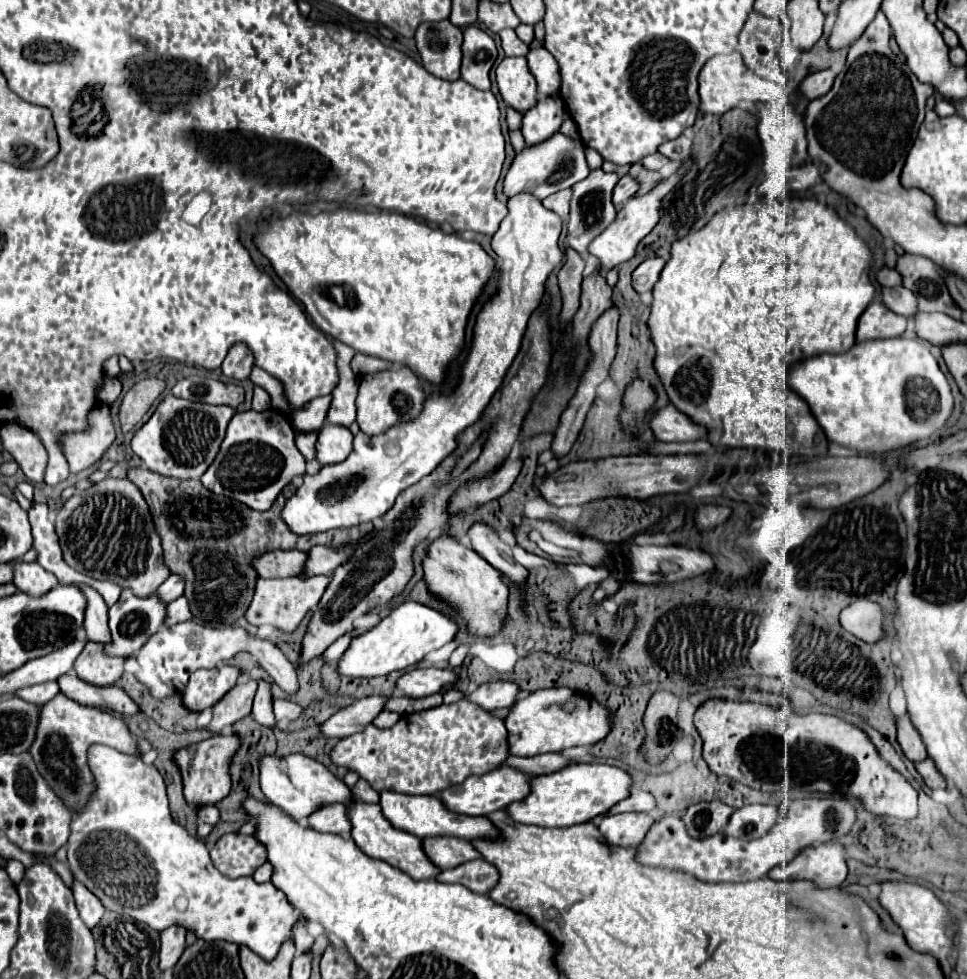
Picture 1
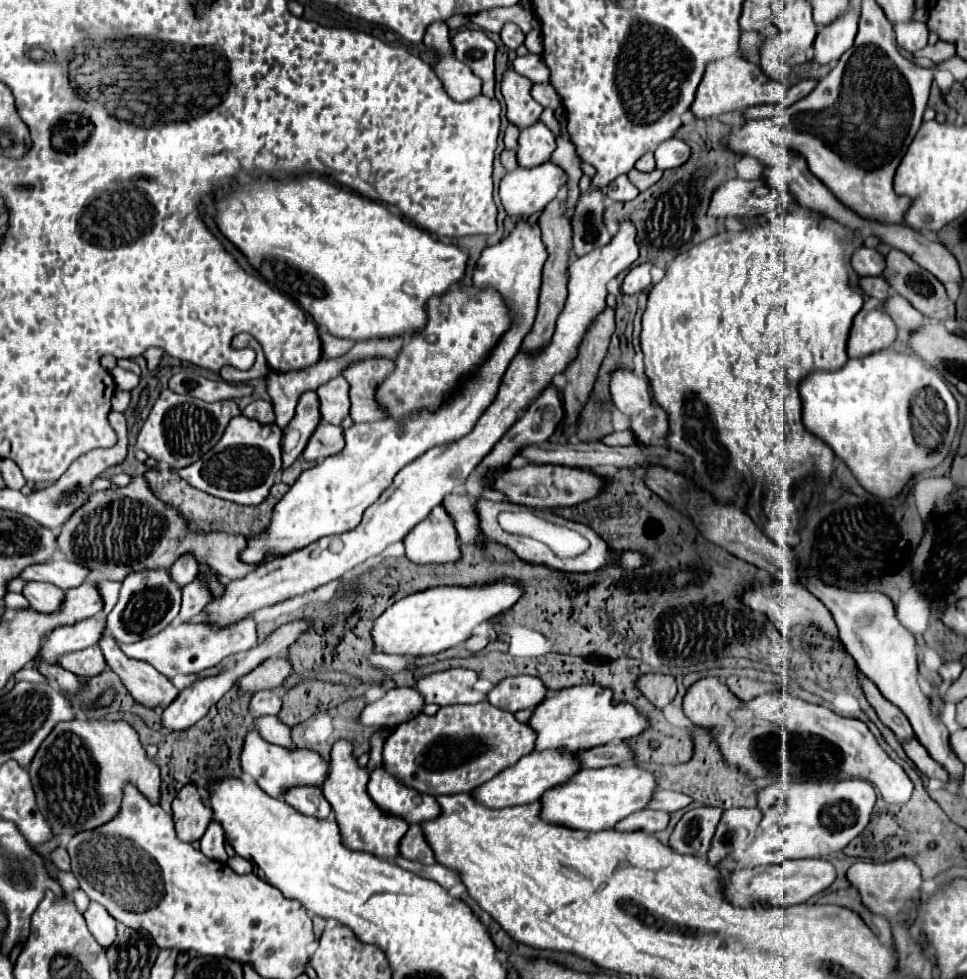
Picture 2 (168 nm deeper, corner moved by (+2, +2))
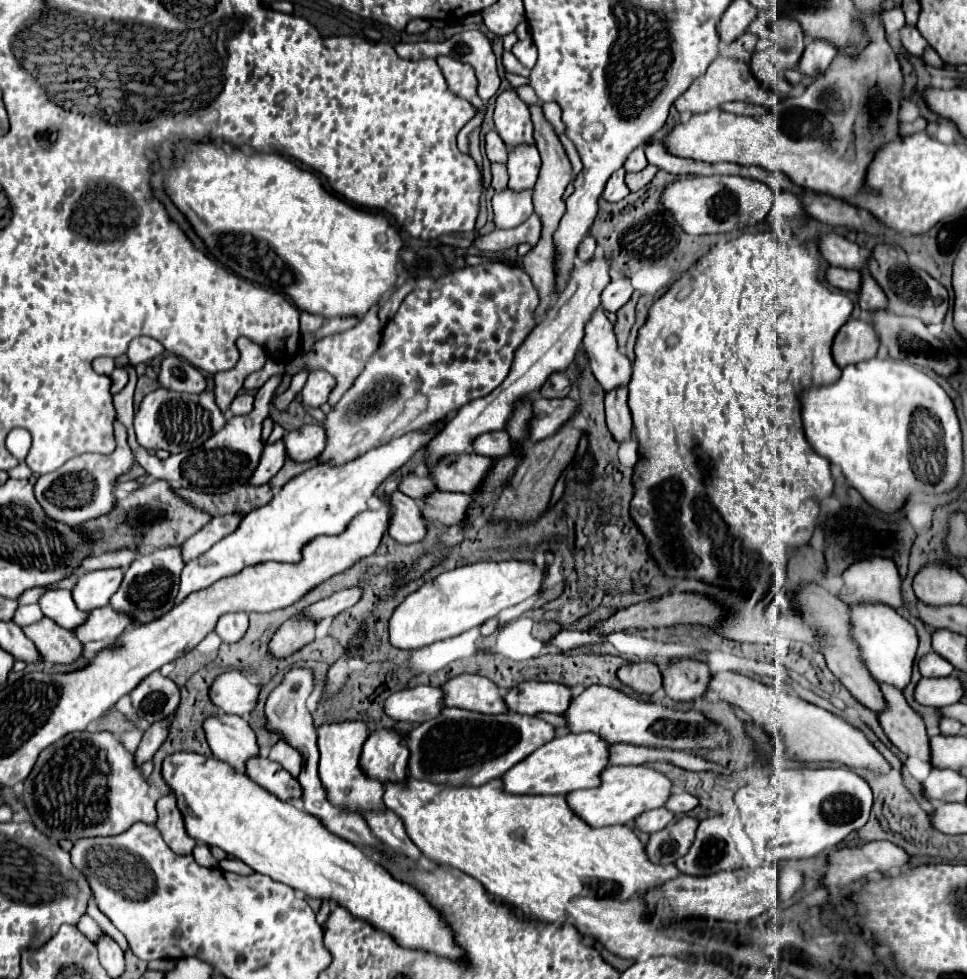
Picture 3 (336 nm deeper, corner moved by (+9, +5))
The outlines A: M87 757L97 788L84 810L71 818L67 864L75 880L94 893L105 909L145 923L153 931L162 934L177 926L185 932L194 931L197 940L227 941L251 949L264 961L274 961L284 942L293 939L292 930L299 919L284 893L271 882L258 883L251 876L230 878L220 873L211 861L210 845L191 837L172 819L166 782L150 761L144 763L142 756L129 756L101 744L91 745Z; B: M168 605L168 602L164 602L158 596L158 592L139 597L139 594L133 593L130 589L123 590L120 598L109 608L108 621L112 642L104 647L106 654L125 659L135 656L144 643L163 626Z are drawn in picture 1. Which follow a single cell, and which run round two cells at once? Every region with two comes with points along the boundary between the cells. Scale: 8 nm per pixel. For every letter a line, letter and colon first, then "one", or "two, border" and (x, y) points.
A: one
B: one

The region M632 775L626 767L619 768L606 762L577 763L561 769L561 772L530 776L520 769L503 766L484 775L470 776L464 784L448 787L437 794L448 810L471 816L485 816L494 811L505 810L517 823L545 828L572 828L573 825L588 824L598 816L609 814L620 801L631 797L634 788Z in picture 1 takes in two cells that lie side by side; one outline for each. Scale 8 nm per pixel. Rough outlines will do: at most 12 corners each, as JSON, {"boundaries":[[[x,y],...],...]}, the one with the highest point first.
{"boundaries":[[[606,762],[533,776],[506,807],[517,823],[572,828],[631,797],[632,775]],[[503,766],[437,794],[448,810],[485,816],[528,797],[533,776]]]}

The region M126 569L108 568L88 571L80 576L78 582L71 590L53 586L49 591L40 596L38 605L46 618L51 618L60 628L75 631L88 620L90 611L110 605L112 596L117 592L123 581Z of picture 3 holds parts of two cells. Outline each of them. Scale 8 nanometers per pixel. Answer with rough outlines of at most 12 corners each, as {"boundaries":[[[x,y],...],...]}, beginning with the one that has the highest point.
{"boundaries":[[[126,569],[88,571],[72,588],[87,612],[110,605]],[[53,586],[38,605],[60,628],[75,631],[90,612],[73,601],[72,591]]]}

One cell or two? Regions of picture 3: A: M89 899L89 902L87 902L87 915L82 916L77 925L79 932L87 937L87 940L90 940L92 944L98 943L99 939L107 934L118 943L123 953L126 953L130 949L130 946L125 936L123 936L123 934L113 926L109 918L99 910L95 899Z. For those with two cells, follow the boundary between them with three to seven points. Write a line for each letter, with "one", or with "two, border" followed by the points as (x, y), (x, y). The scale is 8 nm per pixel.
A: two, border (87, 915), (97, 923), (106, 933)

